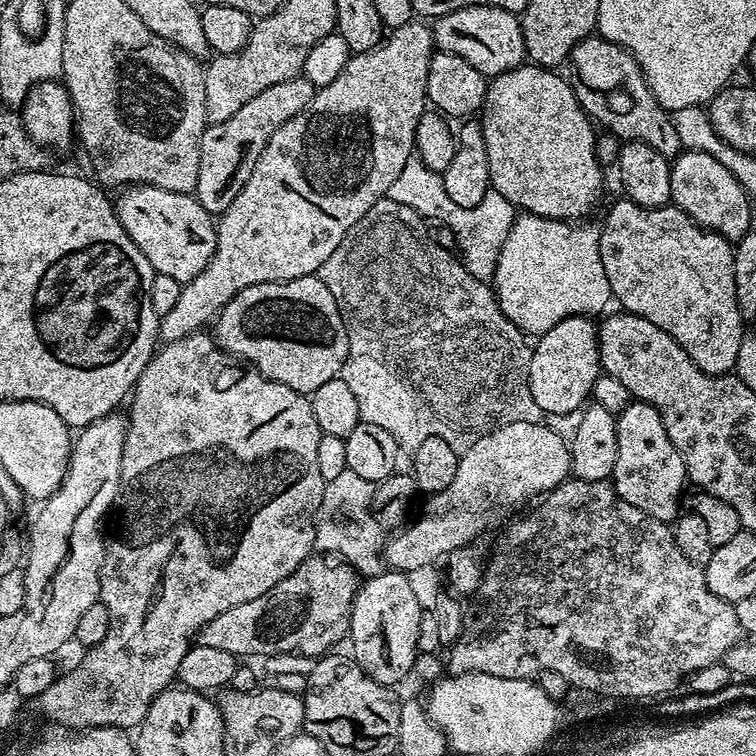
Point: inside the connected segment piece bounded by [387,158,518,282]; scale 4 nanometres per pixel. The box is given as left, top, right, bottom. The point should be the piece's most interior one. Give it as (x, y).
(480, 232)

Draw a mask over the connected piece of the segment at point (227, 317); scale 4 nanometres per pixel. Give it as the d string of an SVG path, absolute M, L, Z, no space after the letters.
M316 274L244 288L220 311L215 328L214 339L221 348L233 357L241 356L236 358L247 362L262 375L277 380L279 384L290 386L290 390L295 392L310 394L325 382L337 379L343 373L348 357L348 335L338 310L338 302Z

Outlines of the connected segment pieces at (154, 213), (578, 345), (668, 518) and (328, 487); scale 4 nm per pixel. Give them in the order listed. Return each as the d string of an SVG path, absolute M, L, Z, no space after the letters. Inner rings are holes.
M141 184L125 187L119 196L114 204L116 216L156 273L170 274L183 286L206 270L216 252L217 225L213 213L206 211L195 195Z
M587 315L568 316L558 322L558 326L546 330L532 348L528 371L530 394L534 394L534 402L538 402L549 417L579 413L592 396L597 378L602 375L598 328L588 320L591 319Z
M633 402L626 406L621 416L616 417L616 433L618 434L618 458L614 462L614 470L610 477L617 494L630 506L642 510L650 518L671 525L675 521L680 508L680 491L686 485L688 471L682 462L682 454L674 450L674 442L670 442L670 434L666 434L666 426L662 426L662 418L658 410L649 404Z
M346 471L325 483L322 502L316 511L315 551L351 564L364 578L377 576L386 568L382 555L386 532L376 520L372 507L375 494L376 484L373 481Z

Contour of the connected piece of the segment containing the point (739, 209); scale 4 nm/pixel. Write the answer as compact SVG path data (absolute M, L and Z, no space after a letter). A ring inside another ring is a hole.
M684 150L671 161L671 166L671 203L681 208L694 223L709 232L725 236L730 242L741 240L750 231L753 227L753 201L738 178L734 178L734 174L730 174L730 170L726 170L726 166L718 162L718 158L710 158L710 154L705 152Z

